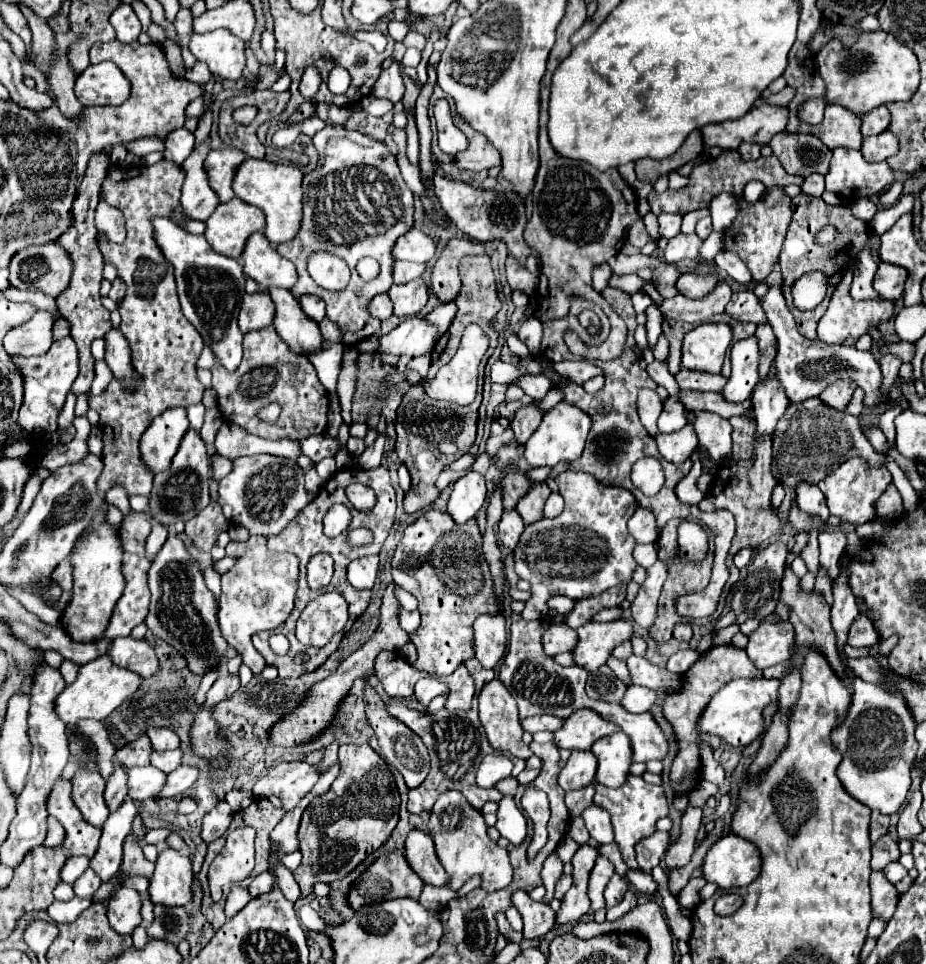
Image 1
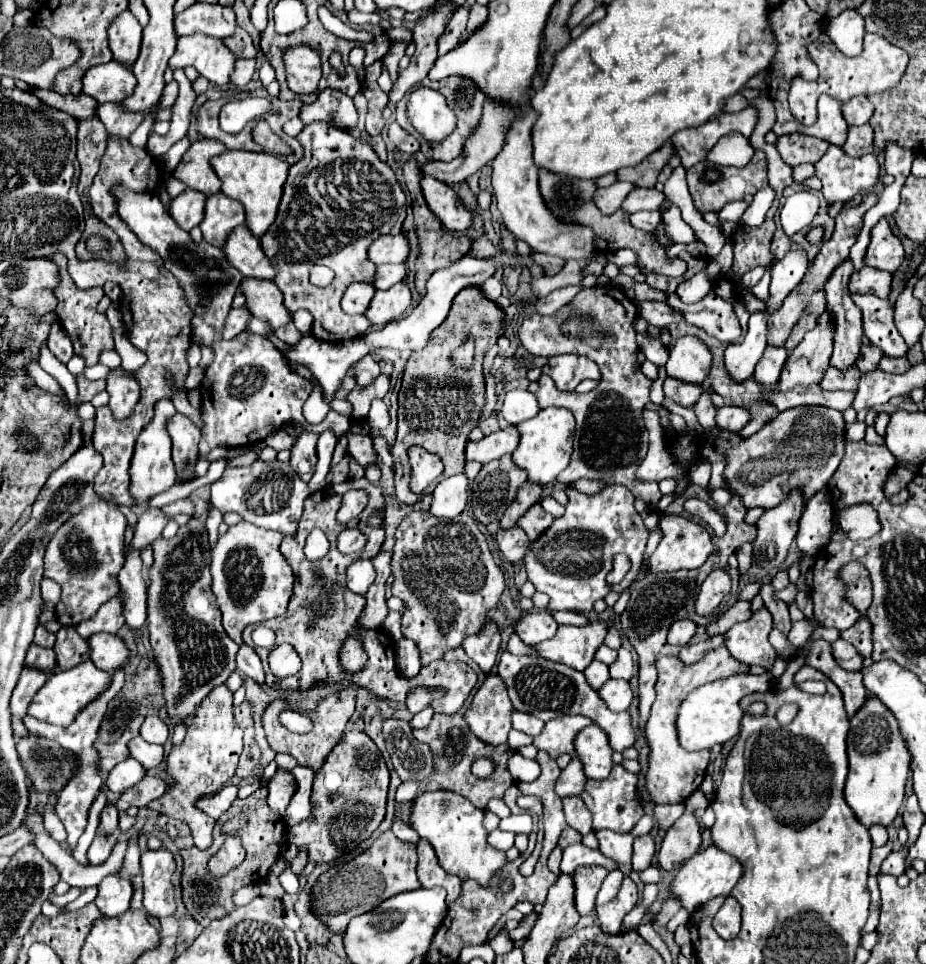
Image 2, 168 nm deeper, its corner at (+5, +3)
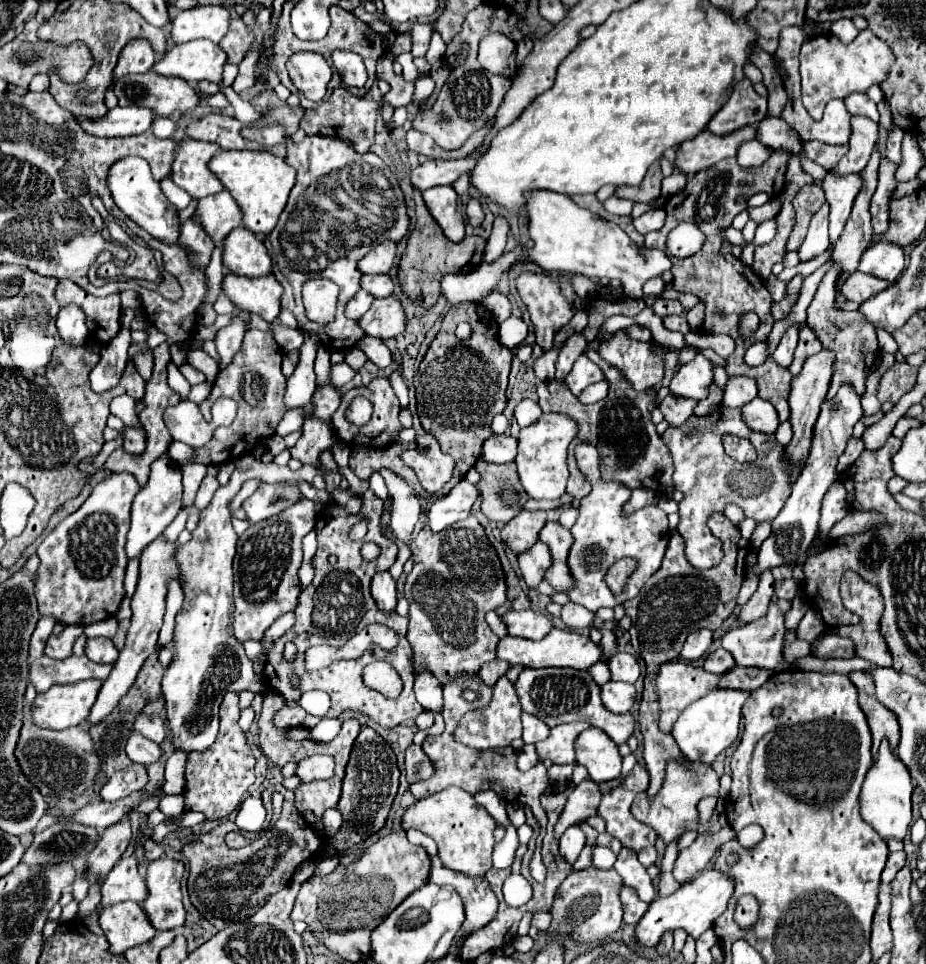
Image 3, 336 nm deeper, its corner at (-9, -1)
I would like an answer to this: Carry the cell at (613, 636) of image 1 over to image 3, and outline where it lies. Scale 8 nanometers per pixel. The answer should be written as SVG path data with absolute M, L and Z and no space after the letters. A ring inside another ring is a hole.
M553 628L551 634L543 640L527 640L527 638L515 638L515 636L505 636L497 644L497 658L507 660L511 666L531 666L531 668L541 668L541 666L563 666L563 668L577 668L577 670L589 670L595 662L601 660L601 646L595 644L589 636L577 634L571 630L559 630Z

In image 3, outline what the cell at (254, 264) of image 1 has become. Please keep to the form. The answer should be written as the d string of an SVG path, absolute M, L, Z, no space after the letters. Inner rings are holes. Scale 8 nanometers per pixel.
M245 226L235 228L223 242L223 264L237 276L259 278L273 274L273 262L265 244Z

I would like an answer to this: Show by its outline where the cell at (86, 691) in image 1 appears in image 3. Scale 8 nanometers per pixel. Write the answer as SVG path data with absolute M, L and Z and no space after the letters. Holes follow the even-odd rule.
M81 680L65 686L51 686L45 694L37 694L33 722L51 730L79 726L95 704L101 684L101 680Z

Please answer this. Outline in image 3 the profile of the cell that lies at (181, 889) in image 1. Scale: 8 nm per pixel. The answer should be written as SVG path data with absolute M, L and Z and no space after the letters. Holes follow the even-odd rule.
M159 858L147 866L149 898L143 902L143 910L147 910L157 930L175 930L185 924L185 908L179 890L183 870L183 862L173 858Z

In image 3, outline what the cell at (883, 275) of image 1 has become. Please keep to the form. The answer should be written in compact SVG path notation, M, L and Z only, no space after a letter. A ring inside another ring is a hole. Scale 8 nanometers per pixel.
M855 272L843 284L843 294L845 294L845 298L849 298L853 302L863 304L867 298L871 298L871 296L887 290L889 286L893 286L893 284L887 282L887 280L879 280L875 276L867 276L863 272Z

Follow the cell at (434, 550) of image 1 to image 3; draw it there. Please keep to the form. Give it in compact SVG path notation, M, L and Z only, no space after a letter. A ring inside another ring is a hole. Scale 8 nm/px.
M469 516L467 520L455 522L441 534L435 534L429 526L425 526L417 534L417 538L411 540L409 548L413 558L413 572L405 580L405 598L411 604L407 640L413 648L415 666L425 664L441 684L445 684L451 676L463 670L469 674L477 672L481 664L495 658L495 648L499 642L499 638L487 626L485 614L489 610L497 610L501 604L507 602L505 572L501 568L493 544L485 536L485 530L479 520L475 516Z

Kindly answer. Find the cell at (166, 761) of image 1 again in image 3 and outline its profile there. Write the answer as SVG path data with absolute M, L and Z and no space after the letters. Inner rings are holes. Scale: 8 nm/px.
M139 732L129 734L129 742L127 742L125 752L133 762L143 764L143 766L149 766L149 764L157 762L163 756L161 746L143 738L143 734L139 734Z

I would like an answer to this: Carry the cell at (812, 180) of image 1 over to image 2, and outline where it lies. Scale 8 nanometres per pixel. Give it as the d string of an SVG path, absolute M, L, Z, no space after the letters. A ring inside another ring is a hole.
M801 164L801 166L797 166L797 168L795 168L795 172L793 172L795 184L801 184L805 178L809 178L809 176L813 176L813 174L815 174L813 164Z

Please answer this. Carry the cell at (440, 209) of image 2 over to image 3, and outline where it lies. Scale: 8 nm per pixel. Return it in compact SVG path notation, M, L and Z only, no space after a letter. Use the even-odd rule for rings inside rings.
M433 186L431 190L423 192L423 198L445 236L459 242L465 236L465 212L463 206L457 204L457 192L451 186Z

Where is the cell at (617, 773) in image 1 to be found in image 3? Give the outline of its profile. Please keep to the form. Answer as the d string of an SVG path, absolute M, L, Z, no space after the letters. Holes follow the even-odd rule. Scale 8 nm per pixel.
M587 728L575 742L577 762L589 770L589 778L597 784L621 776L621 754L615 742L599 728Z

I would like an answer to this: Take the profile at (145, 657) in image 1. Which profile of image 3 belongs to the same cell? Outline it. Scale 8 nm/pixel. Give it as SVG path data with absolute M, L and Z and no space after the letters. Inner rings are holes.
M89 638L85 646L85 654L89 660L99 664L115 664L119 658L119 650L109 638Z

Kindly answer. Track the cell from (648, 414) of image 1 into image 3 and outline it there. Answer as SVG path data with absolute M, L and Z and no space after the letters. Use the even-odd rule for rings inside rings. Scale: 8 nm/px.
M719 406L713 414L705 418L691 416L683 426L667 428L663 432L663 442L671 450L675 462L675 488L685 494L679 502L677 532L681 532L681 538L685 542L687 562L699 570L715 568L723 558L723 548L720 547L719 541L711 541L711 530L707 528L707 518L711 512L723 512L725 502L735 502L743 508L747 518L765 522L773 520L781 512L783 504L791 494L793 482L787 478L791 466L787 466L785 448L777 442L773 434L767 436L749 430L741 420L739 408L731 410ZM727 432L751 440L757 450L757 460L753 464L737 464L725 454L721 446L721 436Z

